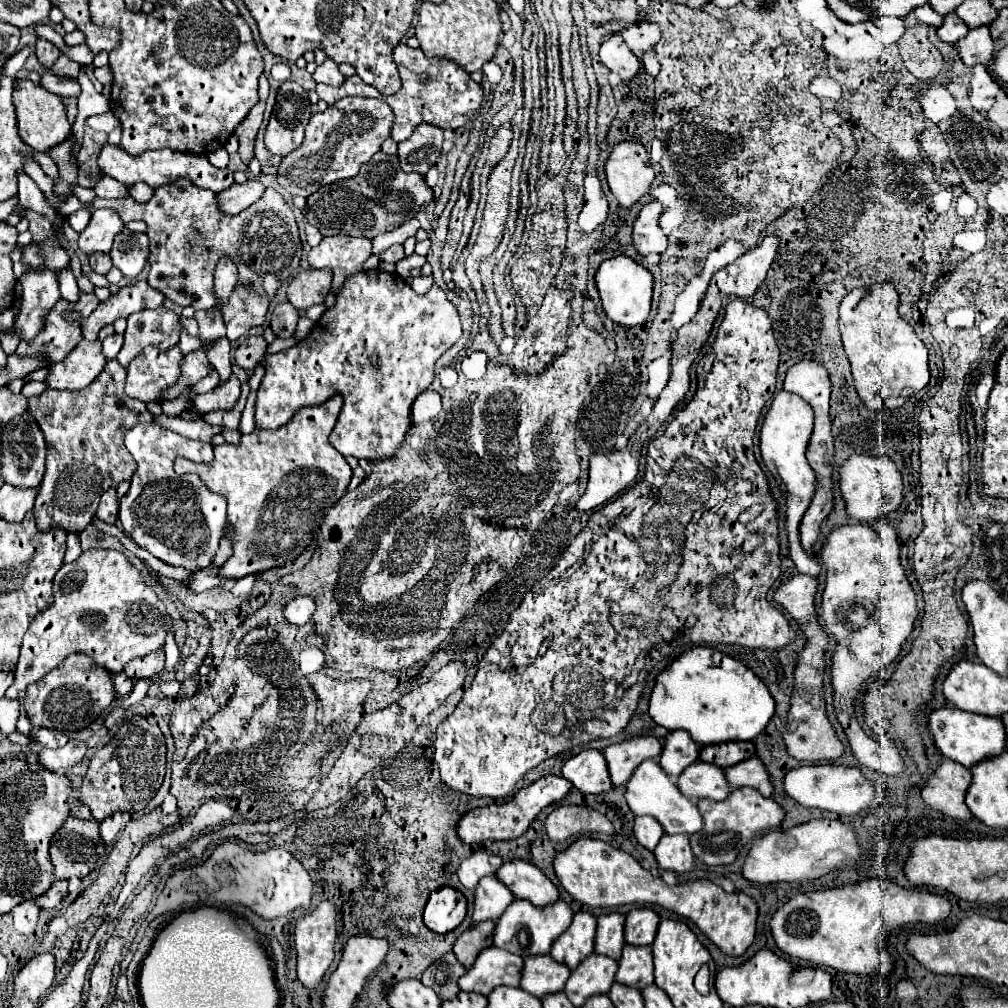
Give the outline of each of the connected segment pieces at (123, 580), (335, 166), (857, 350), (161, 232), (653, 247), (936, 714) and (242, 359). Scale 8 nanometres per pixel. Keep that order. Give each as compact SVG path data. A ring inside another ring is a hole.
M92 548L76 562L64 564L54 576L53 595L52 604L32 620L24 634L16 684L8 688L6 698L18 698L20 690L38 682L72 652L84 652L98 666L118 674L128 660L164 646L166 632L172 628L164 602L144 584L142 574L128 558L116 550Z
M342 98L324 112L312 114L306 126L304 144L278 166L278 184L292 196L308 198L316 188L336 180L352 178L390 136L394 122L392 108L380 98Z
M890 282L872 286L858 302L858 290L850 292L840 304L840 334L842 344L850 360L854 386L870 410L894 410L904 406L904 402L918 390L922 390L928 380L928 350L910 332L910 324L898 314L898 294Z
M176 180L176 184L168 184L168 188L158 188L146 204L138 204L132 196L124 200L104 200L96 196L90 208L110 208L120 214L124 224L144 220L150 238L148 284L180 306L192 306L194 310L220 308L230 342L240 340L252 328L264 324L274 294L294 274L302 254L294 214L274 188L266 188L262 198L238 216L224 216L216 204L216 194L200 190L188 184L188 180ZM222 256L234 260L240 280L228 300L218 300L212 290L214 268Z
M652 200L642 206L642 210L634 222L632 242L634 242L634 248L640 256L662 254L668 246L668 240L658 226L660 214L662 214L662 204L658 200Z
M944 706L940 710L932 710L928 716L928 732L934 740L934 746L942 752L942 756L972 768L976 762L984 758L998 756L1004 750L1004 726L1000 724L1000 718L980 716L972 712L964 712L960 708Z
M248 336L244 342L236 348L236 364L244 370L256 368L256 364L264 358L266 354L266 340L262 336Z

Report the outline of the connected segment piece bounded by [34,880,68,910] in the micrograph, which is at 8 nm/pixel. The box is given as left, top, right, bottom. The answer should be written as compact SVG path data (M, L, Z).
M54 880L52 886L50 886L44 894L40 894L34 902L36 902L40 908L44 908L44 910L52 910L52 908L56 908L56 906L62 902L62 898L66 896L66 886L68 886L68 882L64 882L64 880Z

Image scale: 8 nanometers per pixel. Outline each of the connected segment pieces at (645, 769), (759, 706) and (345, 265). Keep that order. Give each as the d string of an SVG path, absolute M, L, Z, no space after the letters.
M644 760L634 770L634 774L626 782L624 798L626 798L626 804L630 806L630 810L634 812L634 816L656 818L668 834L682 834L682 832L694 834L702 828L702 816L700 816L696 804L680 794L676 784L670 780L668 774L662 772L662 768L658 766L656 760Z
M694 646L688 652L680 654L666 670L662 670L656 676L650 694L648 714L658 726L664 726L666 730L686 730L692 736L692 740L700 746L736 742L736 740L748 742L764 732L766 724L774 714L774 700L764 682L748 666L714 648Z
M332 236L322 238L308 254L312 268L330 268L334 272L332 290L340 288L344 280L362 270L364 260L372 254L372 242L368 238Z

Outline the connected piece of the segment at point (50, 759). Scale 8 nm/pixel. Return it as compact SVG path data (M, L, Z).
M70 740L64 748L60 750L50 750L50 748L42 748L38 752L38 764L50 772L62 774L64 770L68 770L70 766L74 766L76 762L82 760L86 752L86 744L78 742L78 740Z

